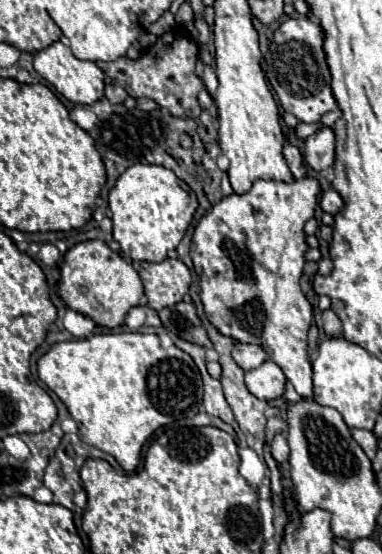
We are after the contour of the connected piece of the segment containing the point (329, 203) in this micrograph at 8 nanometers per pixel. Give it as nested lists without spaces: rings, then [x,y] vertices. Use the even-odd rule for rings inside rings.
[[[334,189],[324,191],[324,193],[322,193],[322,197],[320,197],[320,207],[322,207],[322,211],[324,211],[324,213],[336,215],[336,213],[340,211],[340,207],[342,207],[342,205],[344,205],[344,203],[342,203],[340,195],[338,195]]]

